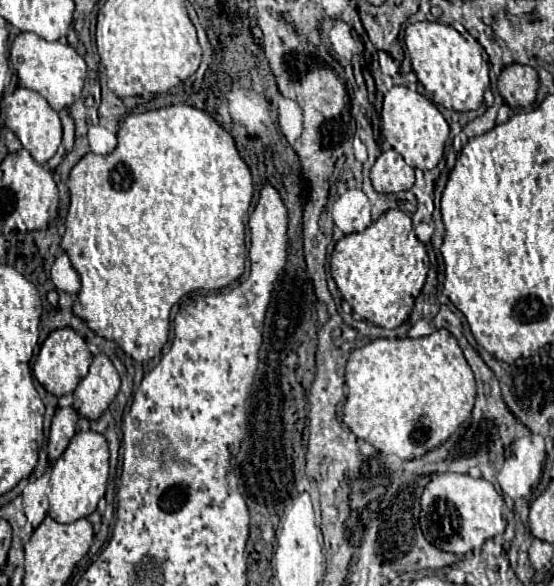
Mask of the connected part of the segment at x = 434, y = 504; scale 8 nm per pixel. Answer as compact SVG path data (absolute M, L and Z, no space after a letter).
M437 474L421 496L421 530L439 550L463 556L481 548L485 540L505 532L509 510L491 482L471 478L469 474Z

